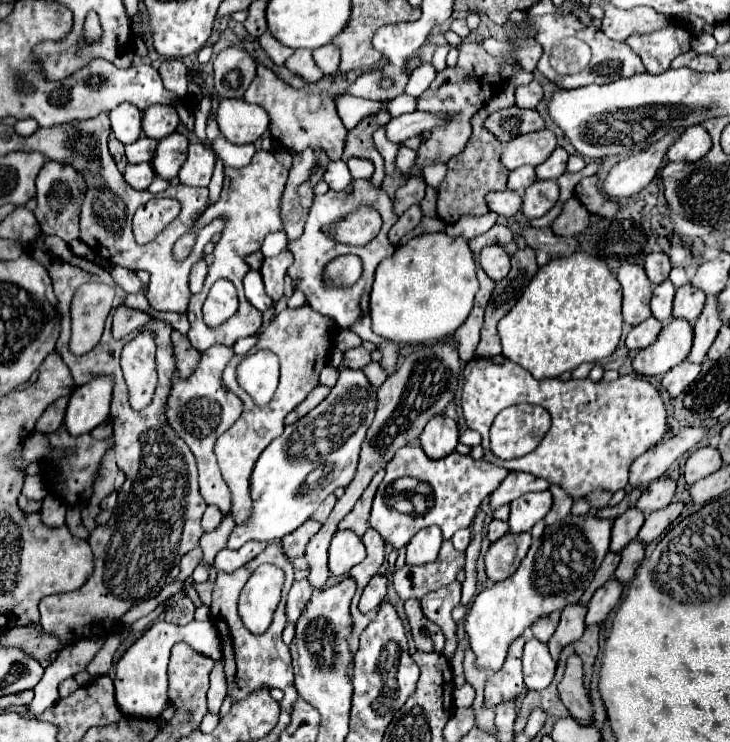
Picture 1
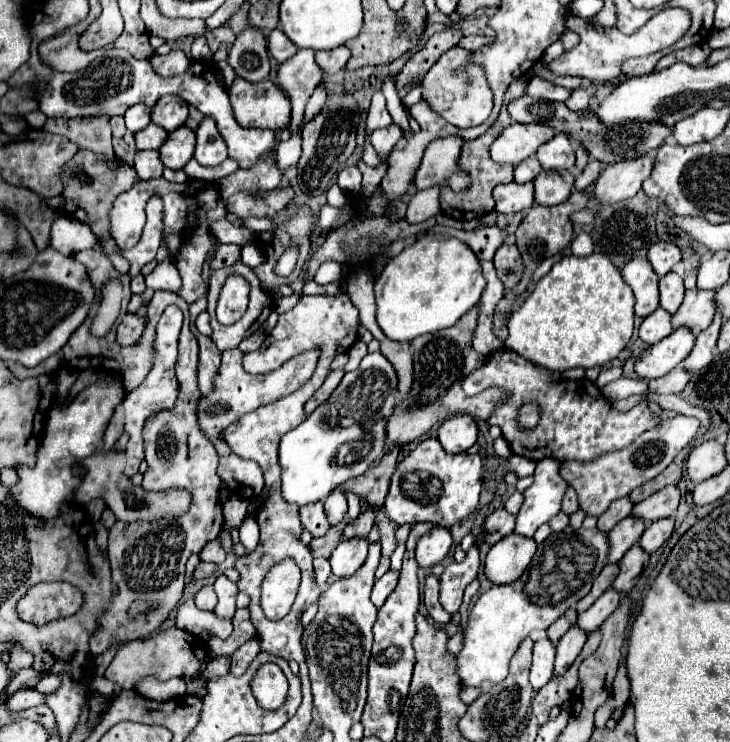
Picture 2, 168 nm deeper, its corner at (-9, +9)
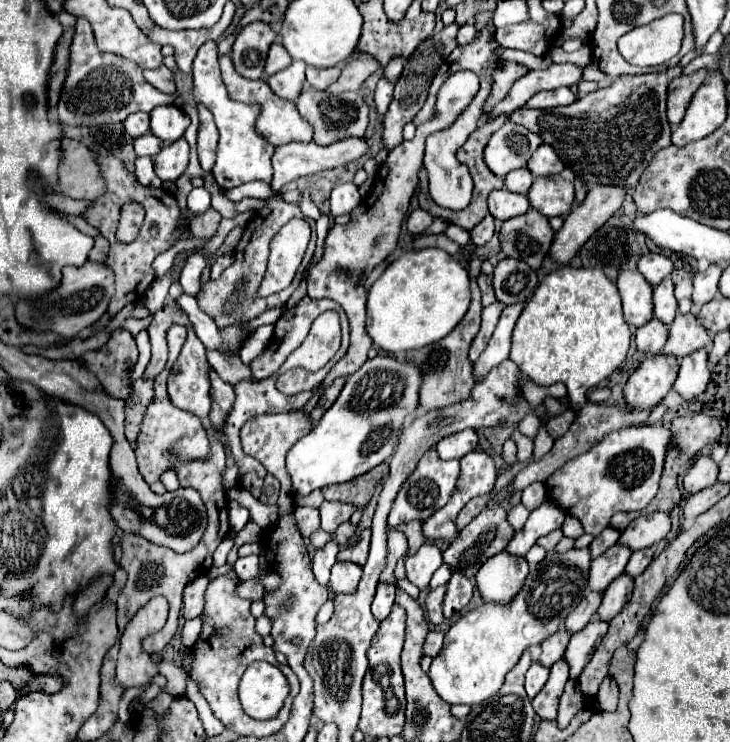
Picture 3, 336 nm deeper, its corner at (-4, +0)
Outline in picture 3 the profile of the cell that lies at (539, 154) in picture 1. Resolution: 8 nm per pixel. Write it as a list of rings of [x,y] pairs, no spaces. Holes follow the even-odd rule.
[[[506,119],[506,123],[490,137],[484,149],[484,163],[494,175],[506,177],[510,171],[526,167],[540,143],[542,139],[536,133]]]

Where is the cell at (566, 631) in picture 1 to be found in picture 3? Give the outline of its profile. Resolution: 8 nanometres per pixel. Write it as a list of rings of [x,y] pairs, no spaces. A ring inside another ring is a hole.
[[[560,659],[552,665],[546,687],[532,699],[532,707],[540,719],[556,719],[558,699],[564,691],[566,681],[568,681],[568,667],[566,667],[566,661]]]

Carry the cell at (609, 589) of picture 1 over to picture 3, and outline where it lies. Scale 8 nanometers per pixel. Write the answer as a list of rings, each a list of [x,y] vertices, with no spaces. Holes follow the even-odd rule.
[[[594,617],[582,631],[578,631],[578,635],[570,637],[568,649],[564,653],[564,659],[570,667],[570,679],[580,677],[580,673],[588,665],[594,649],[600,645],[606,631],[608,631],[608,623]]]

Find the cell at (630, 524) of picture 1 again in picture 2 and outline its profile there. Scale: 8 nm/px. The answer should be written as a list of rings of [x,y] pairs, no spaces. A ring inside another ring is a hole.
[[[627,516],[621,522],[615,524],[615,528],[609,532],[609,542],[611,542],[611,552],[609,552],[609,562],[619,562],[623,554],[639,542],[641,534],[645,532],[647,524],[641,518]]]

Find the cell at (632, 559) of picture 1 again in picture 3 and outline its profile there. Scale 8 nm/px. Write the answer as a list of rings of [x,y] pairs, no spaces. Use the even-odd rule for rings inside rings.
[[[620,575],[618,579],[614,579],[614,583],[610,583],[610,587],[602,595],[602,605],[598,607],[598,619],[610,621],[624,609],[632,595],[632,583],[634,579],[630,579],[628,575]]]

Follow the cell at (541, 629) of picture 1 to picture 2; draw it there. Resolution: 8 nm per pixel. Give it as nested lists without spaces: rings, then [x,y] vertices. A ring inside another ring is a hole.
[[[573,608],[567,610],[567,614],[563,614],[559,620],[555,620],[549,628],[547,628],[547,636],[551,642],[559,642],[559,638],[571,628],[571,624],[577,624],[577,612]]]

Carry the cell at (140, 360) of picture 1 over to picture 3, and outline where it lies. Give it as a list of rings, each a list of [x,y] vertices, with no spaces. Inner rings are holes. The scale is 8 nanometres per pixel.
[[[174,325],[170,327],[168,331],[168,347],[170,347],[170,357],[168,357],[168,363],[166,363],[166,369],[156,377],[156,383],[154,383],[154,391],[156,391],[156,397],[154,401],[148,405],[146,409],[146,415],[144,415],[144,421],[142,421],[142,429],[140,429],[140,437],[138,437],[138,447],[136,447],[136,459],[138,459],[138,469],[144,477],[144,481],[148,485],[152,483],[158,483],[160,481],[160,475],[164,471],[170,471],[172,467],[172,457],[178,459],[178,461],[196,461],[196,459],[208,459],[210,457],[210,441],[208,441],[208,435],[206,435],[206,429],[202,425],[202,421],[188,413],[188,411],[182,411],[182,409],[176,409],[170,399],[168,399],[168,393],[166,393],[166,377],[168,377],[168,371],[172,367],[172,363],[176,361],[182,345],[186,341],[186,327],[182,325]]]

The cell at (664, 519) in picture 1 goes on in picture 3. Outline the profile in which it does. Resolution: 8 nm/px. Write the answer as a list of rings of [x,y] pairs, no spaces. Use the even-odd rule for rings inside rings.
[[[648,549],[648,551],[634,551],[632,557],[630,557],[630,561],[628,561],[628,565],[626,565],[626,571],[624,573],[628,577],[638,577],[650,565],[652,557],[654,557],[654,551],[652,549]]]

